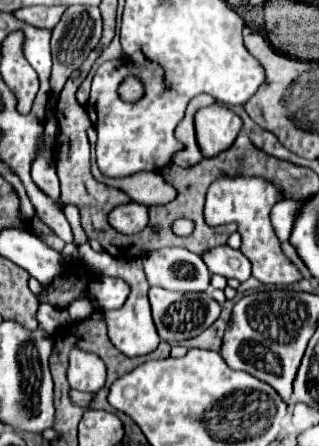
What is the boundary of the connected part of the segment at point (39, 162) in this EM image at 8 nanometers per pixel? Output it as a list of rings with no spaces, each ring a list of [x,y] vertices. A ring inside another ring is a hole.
[[[36,155],[32,165],[30,165],[30,175],[32,175],[32,181],[36,183],[37,187],[46,195],[53,198],[57,206],[63,210],[64,205],[59,201],[60,183],[58,175],[56,175],[54,161],[50,157]]]

